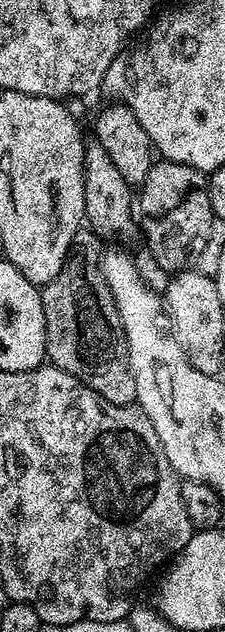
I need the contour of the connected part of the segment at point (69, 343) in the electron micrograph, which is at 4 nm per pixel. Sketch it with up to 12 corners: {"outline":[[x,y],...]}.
{"outline":[[72,235],[41,286],[49,364],[111,407],[136,379],[101,267],[103,238]]}

